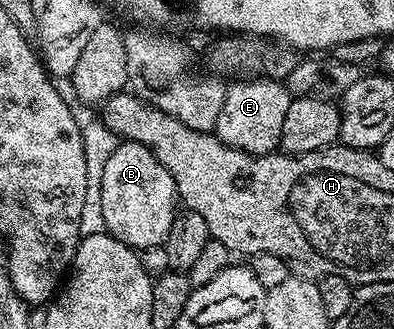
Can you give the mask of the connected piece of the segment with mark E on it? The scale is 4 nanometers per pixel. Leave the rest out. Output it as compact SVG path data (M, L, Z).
M238 79L229 82L214 133L221 143L236 147L248 155L271 155L279 148L282 117L286 117L286 109L290 109L293 98L287 86L278 79Z

